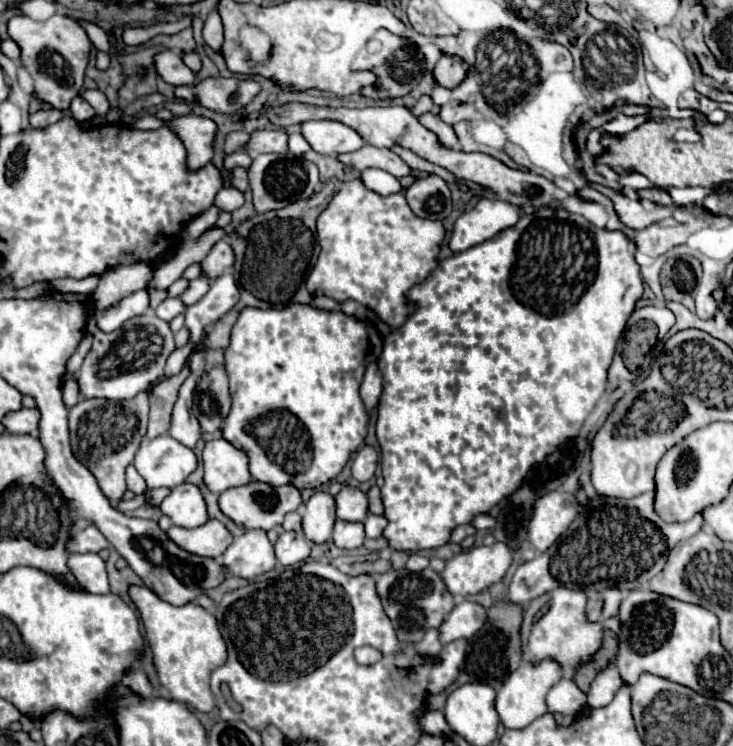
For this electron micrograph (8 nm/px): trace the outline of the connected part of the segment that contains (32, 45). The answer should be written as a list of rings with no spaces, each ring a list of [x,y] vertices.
[[[55,14],[45,22],[31,20],[29,16],[13,16],[7,24],[7,32],[21,50],[21,62],[33,78],[35,96],[57,110],[69,110],[71,100],[81,94],[91,52],[91,40],[87,38],[85,30],[75,20]]]

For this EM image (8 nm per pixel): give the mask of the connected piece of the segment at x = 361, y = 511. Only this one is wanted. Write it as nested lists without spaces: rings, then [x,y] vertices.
[[[343,486],[335,496],[337,500],[337,518],[347,522],[363,522],[369,510],[369,498],[365,492],[353,486]]]

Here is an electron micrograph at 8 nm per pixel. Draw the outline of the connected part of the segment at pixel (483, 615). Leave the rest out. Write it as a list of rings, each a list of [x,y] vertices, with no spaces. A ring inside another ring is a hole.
[[[459,602],[453,612],[445,618],[445,622],[439,626],[441,642],[449,644],[453,640],[471,638],[475,632],[483,628],[487,622],[487,608],[483,608],[477,602]]]

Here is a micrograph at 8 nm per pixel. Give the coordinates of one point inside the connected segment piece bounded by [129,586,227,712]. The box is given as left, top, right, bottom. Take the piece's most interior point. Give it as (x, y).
(187, 647)

